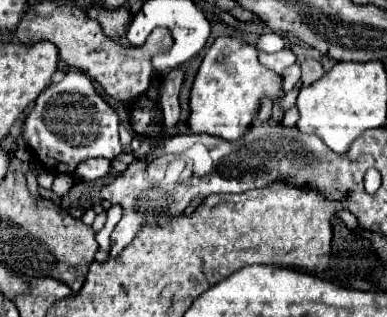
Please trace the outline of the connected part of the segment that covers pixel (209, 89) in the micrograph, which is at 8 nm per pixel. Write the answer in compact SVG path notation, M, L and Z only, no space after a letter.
M217 37L195 75L187 125L193 133L207 133L219 139L235 141L249 129L251 121L257 117L261 99L275 99L279 89L281 75L259 63L255 47L233 37Z

